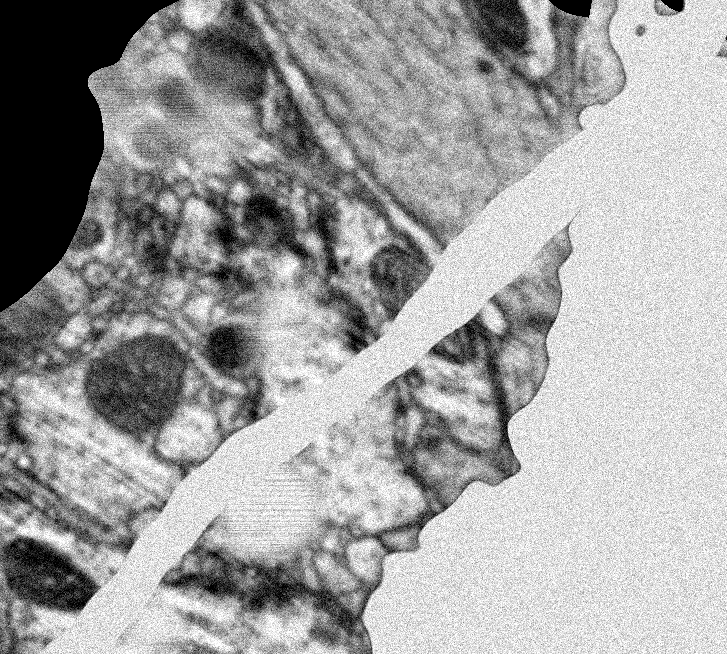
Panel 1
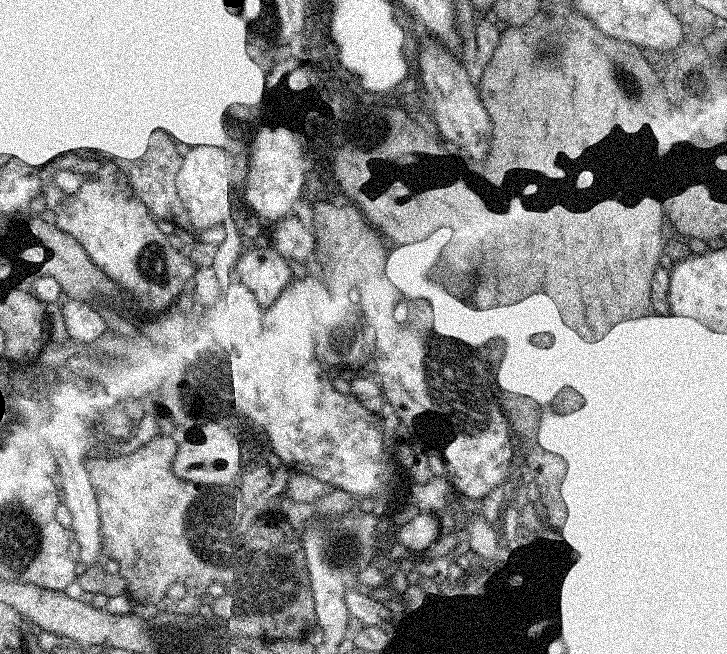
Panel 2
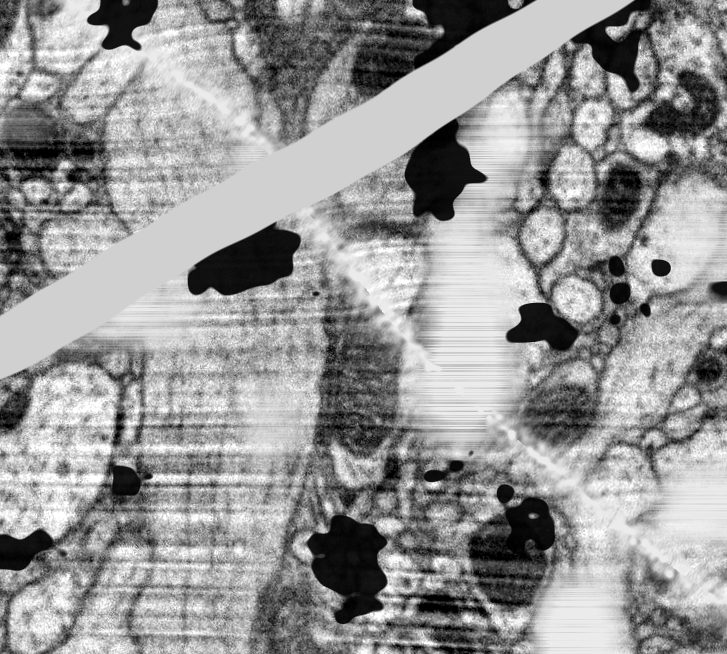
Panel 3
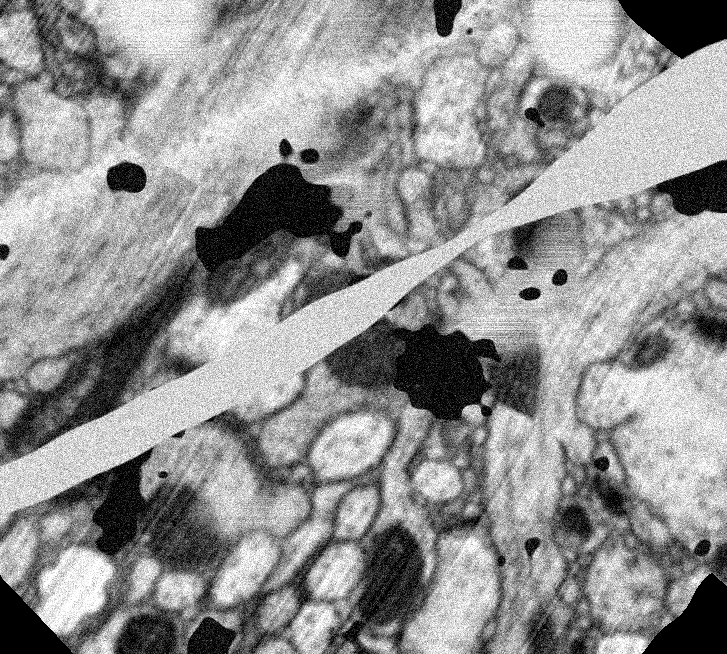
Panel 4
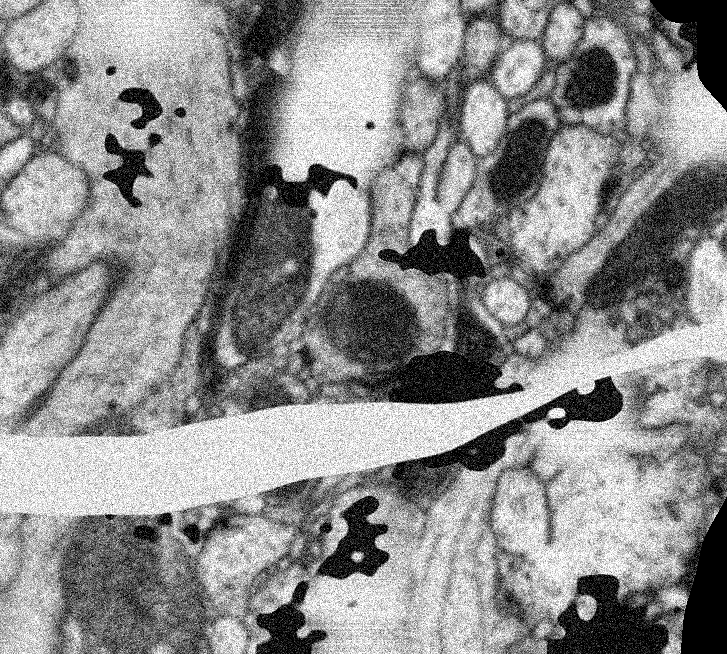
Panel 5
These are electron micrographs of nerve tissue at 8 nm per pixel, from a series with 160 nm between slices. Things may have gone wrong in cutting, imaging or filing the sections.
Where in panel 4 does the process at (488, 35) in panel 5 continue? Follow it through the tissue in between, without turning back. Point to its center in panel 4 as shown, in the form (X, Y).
(273, 615)

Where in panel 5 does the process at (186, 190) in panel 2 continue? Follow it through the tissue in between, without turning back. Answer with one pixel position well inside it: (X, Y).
(486, 113)

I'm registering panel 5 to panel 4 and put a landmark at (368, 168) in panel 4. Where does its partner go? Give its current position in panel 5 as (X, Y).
(221, 389)

